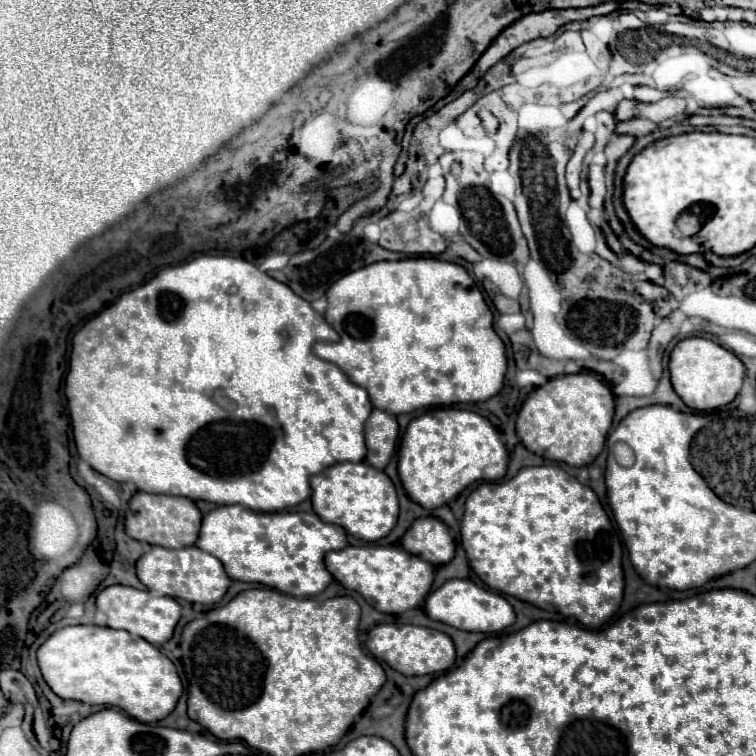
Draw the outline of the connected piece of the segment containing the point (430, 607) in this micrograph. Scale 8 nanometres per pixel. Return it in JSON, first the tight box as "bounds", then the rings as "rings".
{"bounds":[424,580,516,632],"rings":[[[448,580],[438,590],[430,592],[424,604],[426,614],[432,620],[450,624],[460,630],[468,632],[500,632],[514,624],[516,614],[514,608],[508,604],[506,598],[502,598],[496,592],[488,592],[480,586],[476,586],[472,580]]]}

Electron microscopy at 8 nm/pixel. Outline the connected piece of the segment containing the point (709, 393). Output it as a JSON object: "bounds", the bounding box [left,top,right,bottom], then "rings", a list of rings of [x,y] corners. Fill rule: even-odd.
{"bounds":[670,338,746,410],"rings":[[[686,338],[678,342],[670,354],[670,378],[676,394],[684,400],[692,410],[714,410],[730,404],[742,388],[746,368],[742,360],[730,350],[722,348],[714,340],[708,338]]]}

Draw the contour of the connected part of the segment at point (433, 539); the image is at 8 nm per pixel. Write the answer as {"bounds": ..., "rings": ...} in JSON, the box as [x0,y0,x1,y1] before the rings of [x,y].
{"bounds":[400,516,454,566],"rings":[[[434,516],[414,520],[414,524],[402,536],[400,546],[434,566],[448,564],[454,558],[454,540],[448,526]]]}

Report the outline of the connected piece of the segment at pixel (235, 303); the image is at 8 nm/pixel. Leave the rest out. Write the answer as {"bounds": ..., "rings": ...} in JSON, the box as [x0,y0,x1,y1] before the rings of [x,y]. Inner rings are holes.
{"bounds":[66,256,372,512],"rings":[[[198,256],[186,264],[168,266],[150,282],[122,293],[74,334],[70,372],[66,376],[66,398],[78,454],[96,472],[116,482],[134,482],[138,490],[150,494],[174,494],[214,504],[240,504],[254,512],[276,512],[296,506],[312,494],[310,476],[338,462],[362,462],[366,456],[364,422],[372,412],[366,390],[352,384],[336,364],[330,364],[312,352],[316,342],[338,342],[338,338],[336,330],[322,318],[322,314],[314,312],[304,298],[296,296],[286,284],[270,278],[242,258]]]}

